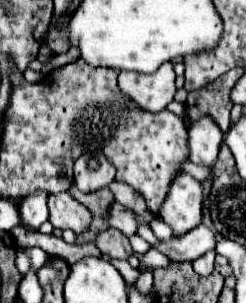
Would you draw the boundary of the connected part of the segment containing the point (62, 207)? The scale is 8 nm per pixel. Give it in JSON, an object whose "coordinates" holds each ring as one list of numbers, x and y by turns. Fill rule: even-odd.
{"coordinates":[[59,192,49,196,49,222,55,228,67,230,71,228,73,232,81,234,89,228,93,220,93,214,77,202,69,192]]}

